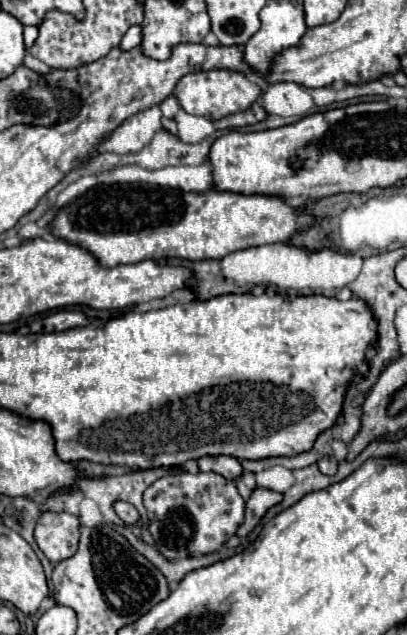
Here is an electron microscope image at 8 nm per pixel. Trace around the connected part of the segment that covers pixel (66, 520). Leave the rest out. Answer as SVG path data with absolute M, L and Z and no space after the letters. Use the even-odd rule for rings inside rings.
M42 513L34 535L42 553L52 563L60 563L78 551L80 521L70 513Z

